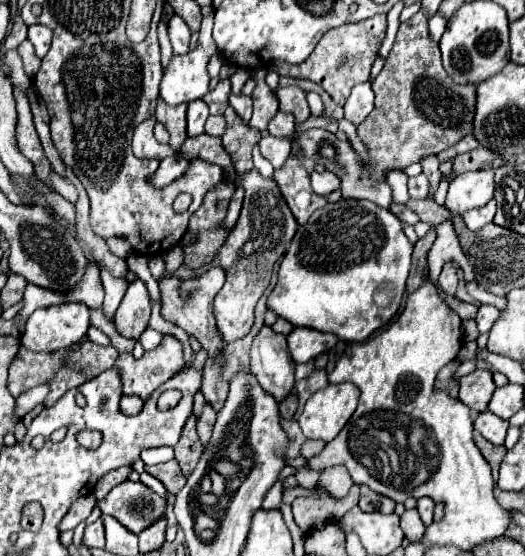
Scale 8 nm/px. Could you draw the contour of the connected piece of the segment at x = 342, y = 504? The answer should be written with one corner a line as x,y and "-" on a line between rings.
353,484
349,496
343,500
333,500
329,494
319,492
319,498
297,498
291,508
293,508
293,520
295,524
303,530
309,532
313,528
321,528
321,524
329,520
341,520
359,500
359,486

